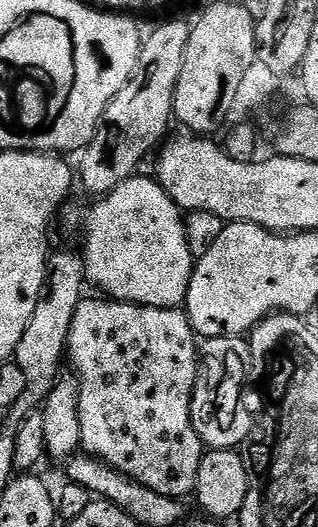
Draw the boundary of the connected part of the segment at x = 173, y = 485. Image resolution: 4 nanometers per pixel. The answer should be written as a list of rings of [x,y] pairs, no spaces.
[[[82,299],[75,311],[75,319],[71,319],[71,331],[69,332],[67,361],[68,364],[73,364],[70,365],[72,372],[76,373],[77,378],[81,380],[79,403],[79,428],[83,431],[81,448],[88,456],[98,457],[100,461],[107,463],[112,469],[118,469],[123,475],[143,483],[143,487],[151,487],[151,491],[159,491],[159,495],[178,499],[188,498],[188,493],[190,496],[196,490],[199,463],[203,456],[203,446],[191,419],[191,405],[199,364],[199,338],[196,331],[191,327],[189,314],[185,312],[184,308],[160,309],[146,305],[127,305],[124,301],[112,299],[100,300]]]

